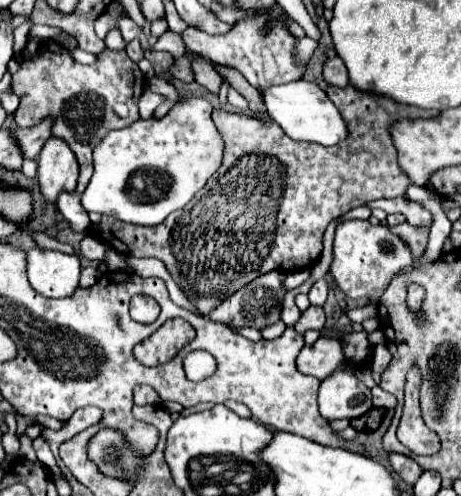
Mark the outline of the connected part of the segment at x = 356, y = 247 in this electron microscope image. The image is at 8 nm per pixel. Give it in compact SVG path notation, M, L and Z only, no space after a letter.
M345 220L337 224L333 240L333 264L329 272L349 298L359 300L381 294L391 276L411 264L413 256L409 256L409 248L405 248L405 244L401 244L401 240L397 240L387 226L371 226L367 220Z

